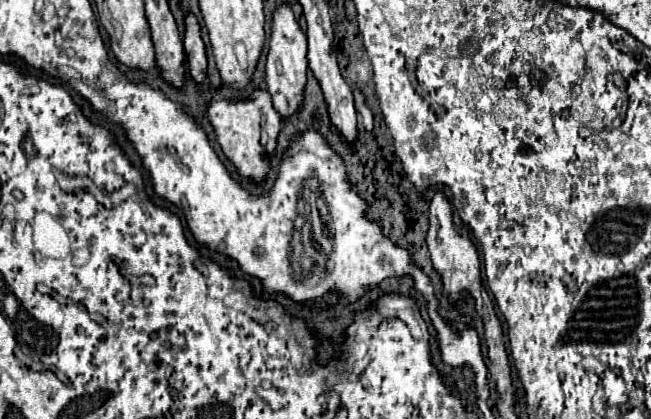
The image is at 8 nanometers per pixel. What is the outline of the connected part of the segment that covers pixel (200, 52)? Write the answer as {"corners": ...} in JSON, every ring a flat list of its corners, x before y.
{"corners":[[195,15,185,17,187,31,185,31,185,53,187,53,187,67,193,83,201,85,207,77,207,55,205,55,205,45,199,35,199,23]]}

